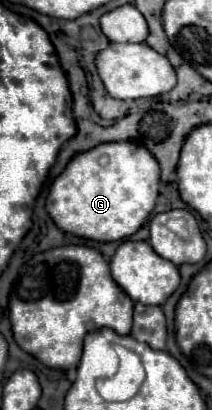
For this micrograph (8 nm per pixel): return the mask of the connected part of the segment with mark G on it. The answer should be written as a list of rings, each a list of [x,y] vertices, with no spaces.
[[[113,141],[75,155],[53,181],[45,209],[55,225],[77,237],[119,241],[133,235],[151,215],[159,195],[159,163],[139,143]]]

